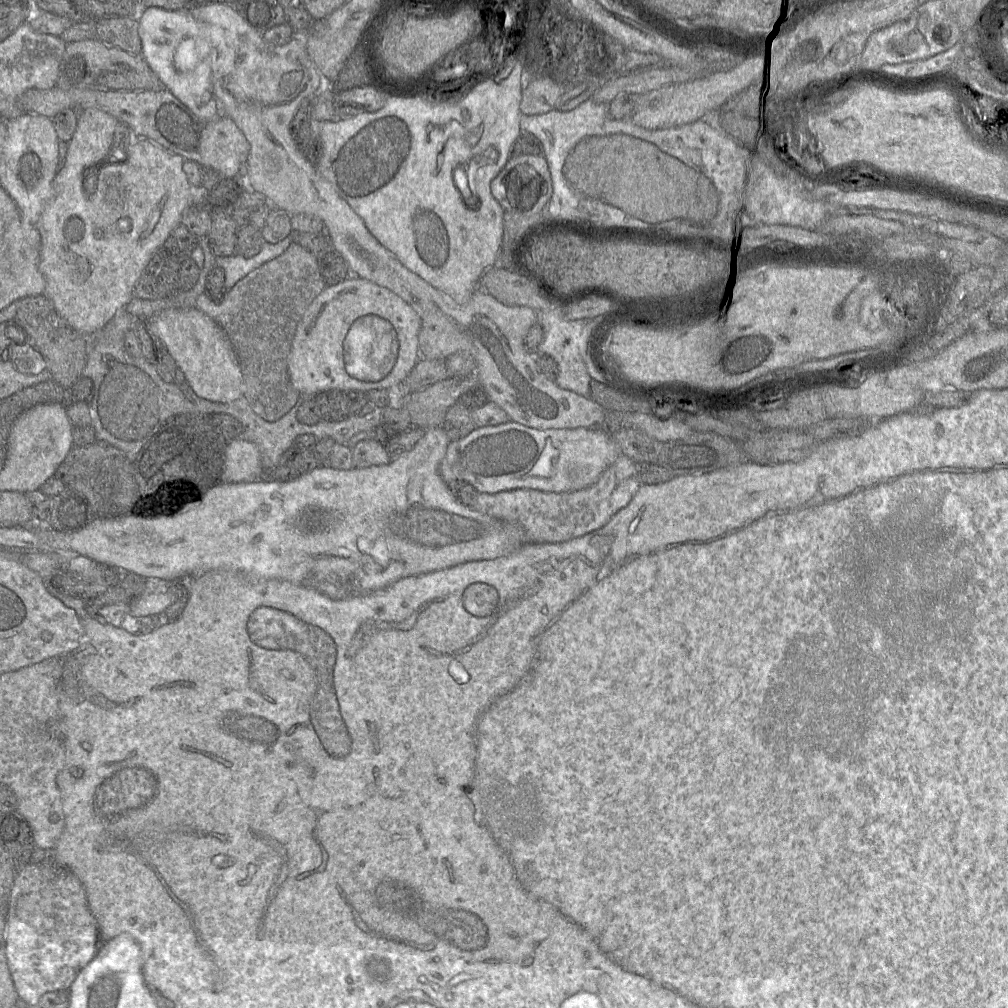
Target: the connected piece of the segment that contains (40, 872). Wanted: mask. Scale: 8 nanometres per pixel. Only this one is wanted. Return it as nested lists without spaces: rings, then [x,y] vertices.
[[[51,857],[50,862],[27,864],[17,869],[9,895],[6,917],[6,959],[12,977],[14,988],[20,1000],[28,1005],[35,1005],[39,998],[46,992],[68,991],[71,984],[80,971],[95,957],[99,949],[100,931],[95,917],[93,916],[86,897],[85,889],[75,874],[58,865]]]

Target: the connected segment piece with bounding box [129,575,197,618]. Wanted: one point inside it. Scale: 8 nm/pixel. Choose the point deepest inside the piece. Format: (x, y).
(155, 598)

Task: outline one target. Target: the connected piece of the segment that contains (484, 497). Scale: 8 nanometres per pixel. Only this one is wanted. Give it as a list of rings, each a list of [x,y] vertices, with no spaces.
[[[620,454],[599,479],[587,488],[571,492],[515,489],[478,493],[471,508],[494,518],[519,524],[524,529],[527,543],[560,543],[604,526],[630,502],[640,486],[638,464]]]

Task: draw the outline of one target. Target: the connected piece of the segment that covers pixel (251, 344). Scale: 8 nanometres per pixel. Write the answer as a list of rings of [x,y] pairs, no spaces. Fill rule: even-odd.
[[[292,242],[283,254],[239,280],[222,300],[215,301],[206,292],[196,300],[195,307],[218,323],[228,336],[243,374],[243,397],[266,421],[279,420],[300,398],[290,382],[288,356],[303,315],[325,287],[317,258]]]

